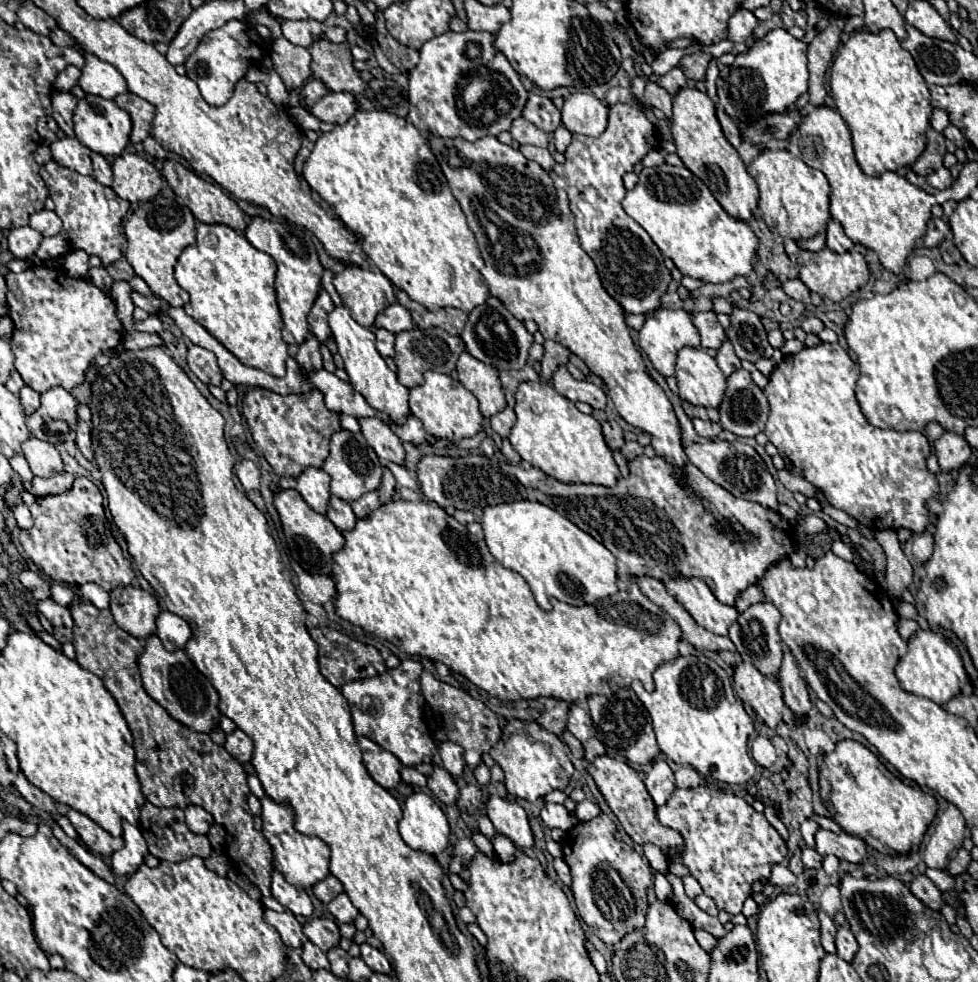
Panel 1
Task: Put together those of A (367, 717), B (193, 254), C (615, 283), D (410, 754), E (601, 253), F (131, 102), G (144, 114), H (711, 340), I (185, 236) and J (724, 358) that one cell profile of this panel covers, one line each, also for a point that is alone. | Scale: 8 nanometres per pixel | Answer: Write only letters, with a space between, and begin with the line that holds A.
A D
B
C E
F G
H
I
J

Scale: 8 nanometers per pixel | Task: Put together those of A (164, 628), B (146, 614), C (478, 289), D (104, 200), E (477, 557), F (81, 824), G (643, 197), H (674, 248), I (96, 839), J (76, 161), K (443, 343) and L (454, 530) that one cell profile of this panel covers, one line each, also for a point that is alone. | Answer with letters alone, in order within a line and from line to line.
A
B
C
D
E L
F I
G H
J
K

